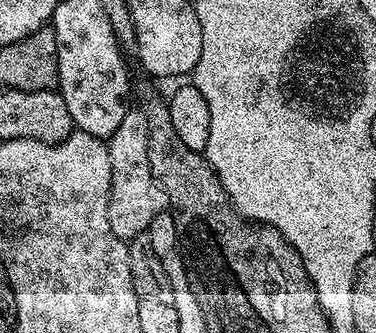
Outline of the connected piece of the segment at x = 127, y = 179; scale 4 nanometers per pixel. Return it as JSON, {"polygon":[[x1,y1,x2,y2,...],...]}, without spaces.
{"polygon":[[130,108,123,123,108,138,111,155,111,191,109,192,109,222,111,231,122,239,132,239,146,232,155,215,166,212,169,197,155,179,147,159,147,119,140,108]]}

